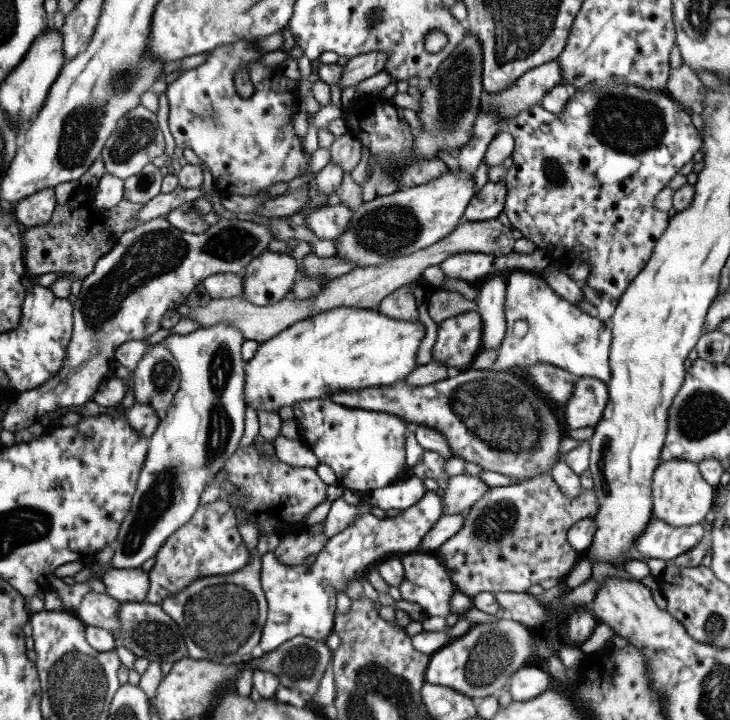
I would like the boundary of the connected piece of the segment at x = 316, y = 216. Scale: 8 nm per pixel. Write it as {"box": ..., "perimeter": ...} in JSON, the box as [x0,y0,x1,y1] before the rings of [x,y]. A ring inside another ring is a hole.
{"box":[303,204,353,240],"perimeter":[[[323,204],[305,216],[303,224],[307,226],[319,240],[335,240],[341,236],[353,211],[345,205]]]}

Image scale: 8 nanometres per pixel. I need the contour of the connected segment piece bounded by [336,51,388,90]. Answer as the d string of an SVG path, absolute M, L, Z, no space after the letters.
M369 52L351 57L345 66L336 86L342 90L344 87L355 87L359 82L379 73L387 63L385 52Z

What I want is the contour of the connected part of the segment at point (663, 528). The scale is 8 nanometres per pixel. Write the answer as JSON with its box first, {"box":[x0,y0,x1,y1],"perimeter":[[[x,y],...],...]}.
{"box":[632,511,702,561],"perimeter":[[[651,511],[650,520],[633,540],[632,548],[645,559],[672,561],[695,547],[702,534],[702,523],[674,528],[655,518]]]}

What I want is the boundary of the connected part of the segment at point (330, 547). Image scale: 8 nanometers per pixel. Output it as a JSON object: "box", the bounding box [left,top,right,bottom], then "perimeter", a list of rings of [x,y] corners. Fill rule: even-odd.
{"box":[258,490,444,653],"perimeter":[[[426,490],[426,494],[413,507],[401,511],[398,516],[386,517],[380,520],[373,514],[366,512],[366,514],[356,517],[356,520],[343,531],[328,537],[324,550],[321,550],[313,558],[310,565],[306,565],[305,562],[293,566],[280,564],[272,552],[260,556],[259,580],[267,602],[267,620],[265,620],[261,630],[258,642],[259,648],[264,653],[271,652],[282,642],[299,635],[314,638],[315,640],[324,640],[332,632],[331,628],[335,614],[335,593],[345,592],[347,581],[352,578],[357,580],[364,578],[367,569],[373,568],[379,562],[414,552],[427,531],[431,530],[433,524],[444,515],[441,502],[442,500],[435,492]]]}

